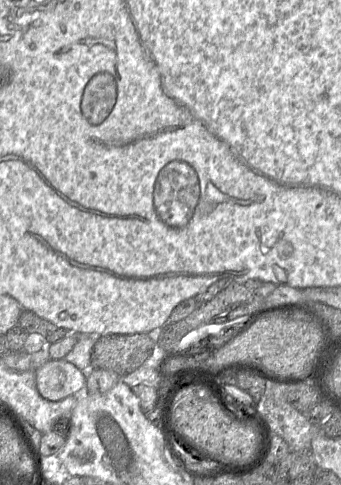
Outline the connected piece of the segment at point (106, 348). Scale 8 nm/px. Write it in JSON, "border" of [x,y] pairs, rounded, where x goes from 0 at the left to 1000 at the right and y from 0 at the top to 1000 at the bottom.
{"border":[[[320,689],[279,695],[267,761],[337,767],[349,777],[405,761],[446,730],[452,689]]]}

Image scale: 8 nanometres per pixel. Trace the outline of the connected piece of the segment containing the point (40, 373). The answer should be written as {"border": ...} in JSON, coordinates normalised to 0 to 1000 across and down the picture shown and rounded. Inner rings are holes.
{"border":[[[194,740],[144,742],[103,763],[120,816],[173,827],[249,806],[252,769]]]}

